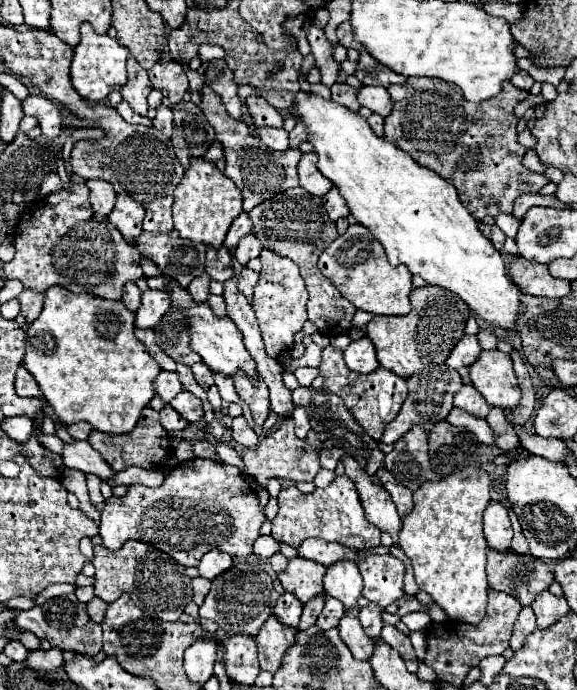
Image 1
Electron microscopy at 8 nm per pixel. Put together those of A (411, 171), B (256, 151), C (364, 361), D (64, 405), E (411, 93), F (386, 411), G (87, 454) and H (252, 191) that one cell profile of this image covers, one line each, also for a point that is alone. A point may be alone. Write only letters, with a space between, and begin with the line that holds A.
A
B H
C
D
E
F
G

